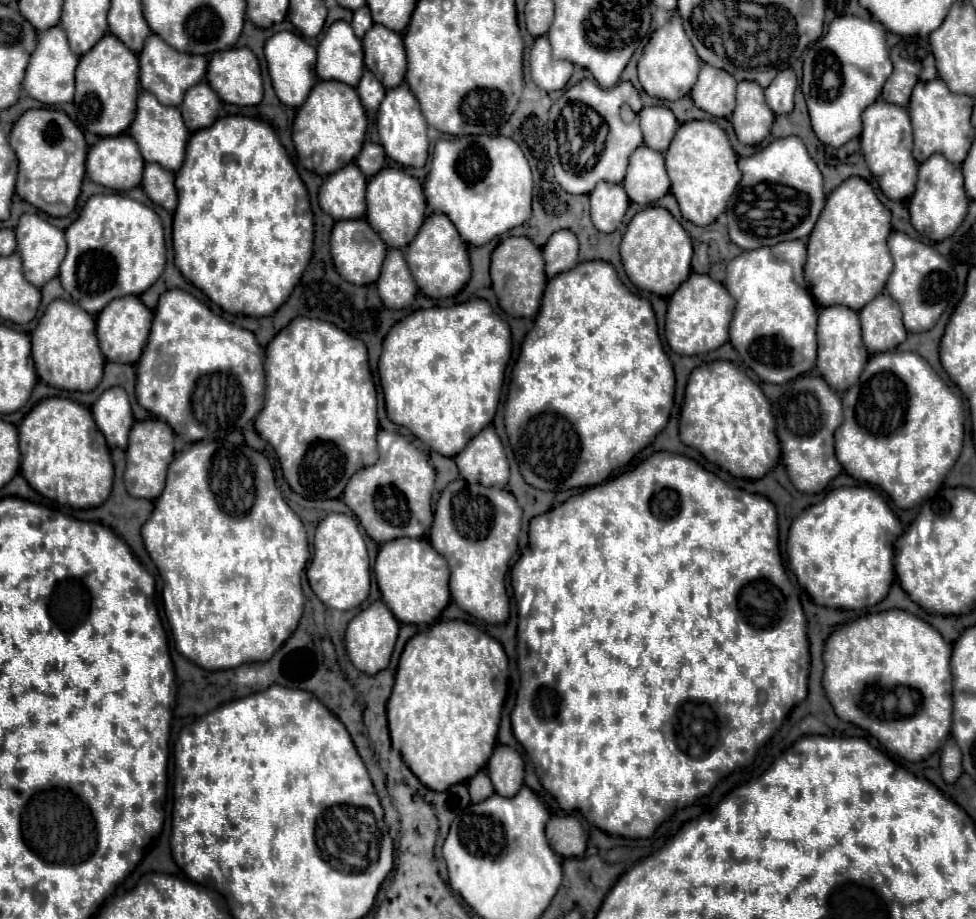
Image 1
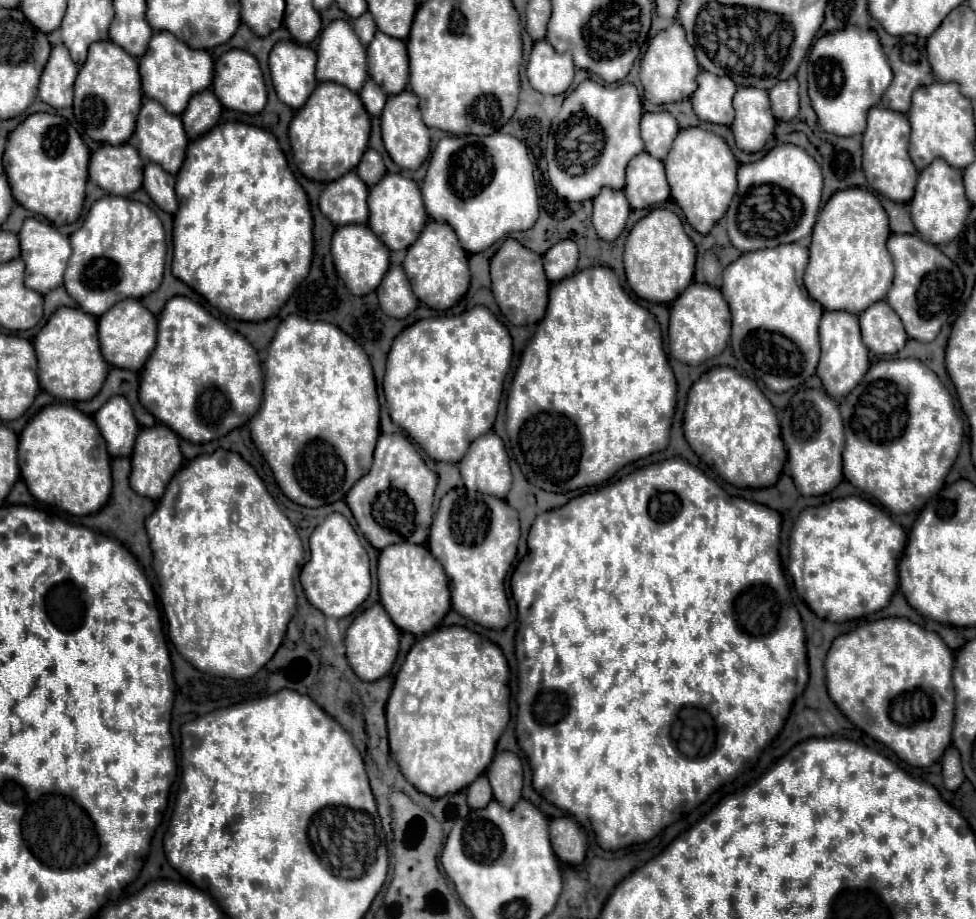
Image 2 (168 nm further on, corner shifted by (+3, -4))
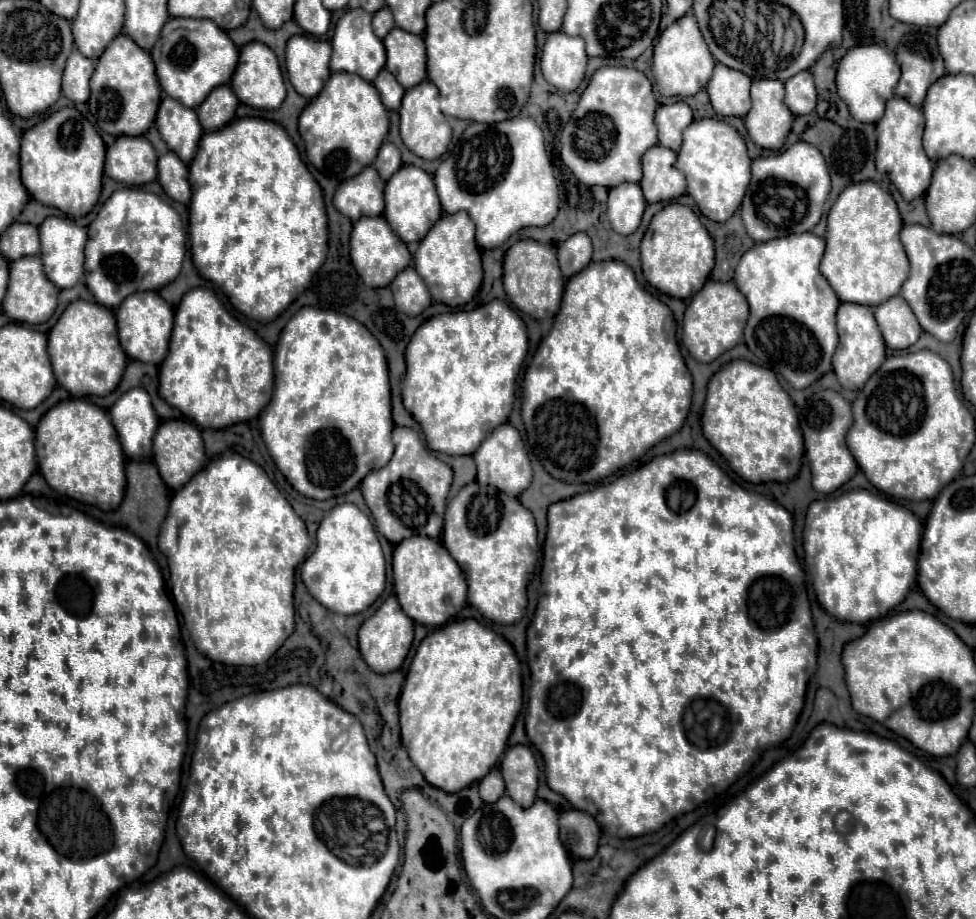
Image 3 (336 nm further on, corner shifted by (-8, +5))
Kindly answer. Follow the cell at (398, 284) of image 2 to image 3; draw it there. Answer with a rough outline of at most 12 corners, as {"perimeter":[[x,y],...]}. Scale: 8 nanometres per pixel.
{"perimeter":[[412,265],[390,289],[398,311],[420,315],[430,305],[422,277]]}

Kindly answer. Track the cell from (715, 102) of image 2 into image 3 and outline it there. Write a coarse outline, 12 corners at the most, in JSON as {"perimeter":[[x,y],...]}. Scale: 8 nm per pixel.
{"perimeter":[[716,63],[706,91],[718,115],[750,111],[752,79]]}

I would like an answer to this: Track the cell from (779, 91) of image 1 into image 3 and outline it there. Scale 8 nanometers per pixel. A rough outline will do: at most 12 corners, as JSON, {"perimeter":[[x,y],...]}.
{"perimeter":[[800,71],[786,81],[786,105],[794,115],[816,107],[814,79]]}

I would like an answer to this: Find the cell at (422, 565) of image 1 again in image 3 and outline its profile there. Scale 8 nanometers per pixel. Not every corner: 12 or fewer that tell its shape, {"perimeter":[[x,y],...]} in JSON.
{"perimeter":[[438,539],[392,557],[402,611],[440,627],[466,605],[462,569]]}

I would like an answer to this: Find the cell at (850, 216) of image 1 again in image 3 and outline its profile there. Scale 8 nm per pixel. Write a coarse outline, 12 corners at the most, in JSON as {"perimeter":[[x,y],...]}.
{"perimeter":[[848,185],[820,271],[840,301],[880,305],[908,277],[896,201]]}

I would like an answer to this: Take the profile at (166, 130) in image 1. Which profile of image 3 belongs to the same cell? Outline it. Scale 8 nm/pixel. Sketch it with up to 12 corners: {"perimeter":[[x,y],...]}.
{"perimeter":[[164,97],[156,129],[184,163],[202,137],[194,109]]}

